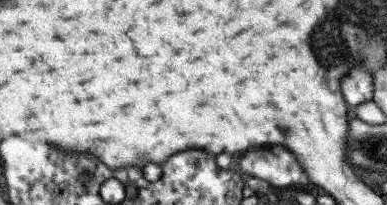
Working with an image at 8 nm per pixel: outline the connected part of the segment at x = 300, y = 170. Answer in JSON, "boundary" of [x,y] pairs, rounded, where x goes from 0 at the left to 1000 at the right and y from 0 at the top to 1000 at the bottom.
{"boundary":[[[726,707],[643,737],[623,766],[623,834],[677,873],[705,912],[742,912],[767,893],[798,893],[786,815],[752,737]]]}

